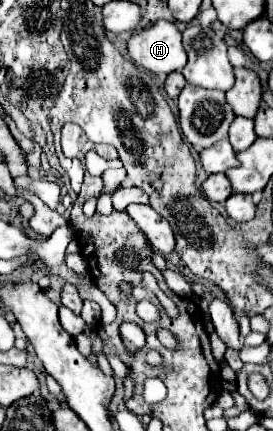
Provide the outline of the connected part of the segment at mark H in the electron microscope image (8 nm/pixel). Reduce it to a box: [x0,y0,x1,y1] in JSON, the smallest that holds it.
[127,21,187,75]

